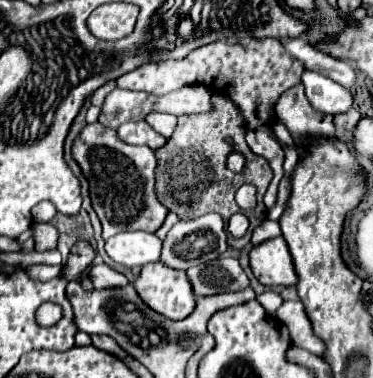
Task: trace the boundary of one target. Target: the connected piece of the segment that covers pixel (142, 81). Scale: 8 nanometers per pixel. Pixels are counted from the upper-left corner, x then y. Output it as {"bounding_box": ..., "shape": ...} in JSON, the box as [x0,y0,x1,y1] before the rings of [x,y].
{"bounding_box":[116,40,303,208],"shape":[[[225,40],[211,42],[189,52],[183,60],[165,60],[159,64],[143,64],[133,72],[127,72],[116,80],[118,88],[149,92],[149,94],[167,94],[171,90],[183,88],[187,84],[207,84],[219,92],[231,96],[247,122],[247,144],[251,152],[269,160],[273,168],[273,180],[265,192],[265,206],[271,208],[277,202],[277,188],[283,174],[283,150],[277,140],[271,138],[273,124],[273,106],[281,92],[301,82],[303,64],[289,56],[281,44],[281,40],[251,40],[247,46],[229,44]]]}

